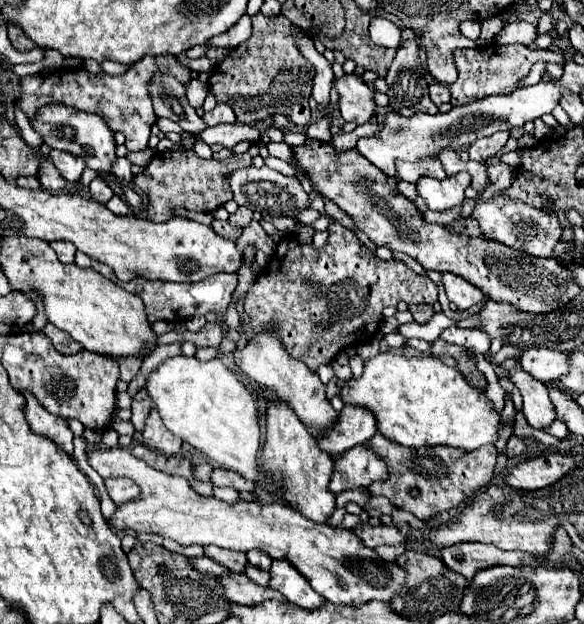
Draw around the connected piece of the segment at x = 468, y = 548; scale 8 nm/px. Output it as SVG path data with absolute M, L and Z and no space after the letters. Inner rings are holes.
M457 543L451 547L441 549L441 561L455 573L473 579L477 571L497 567L497 565L511 565L519 567L519 551L503 551L497 547L489 547L483 543Z

